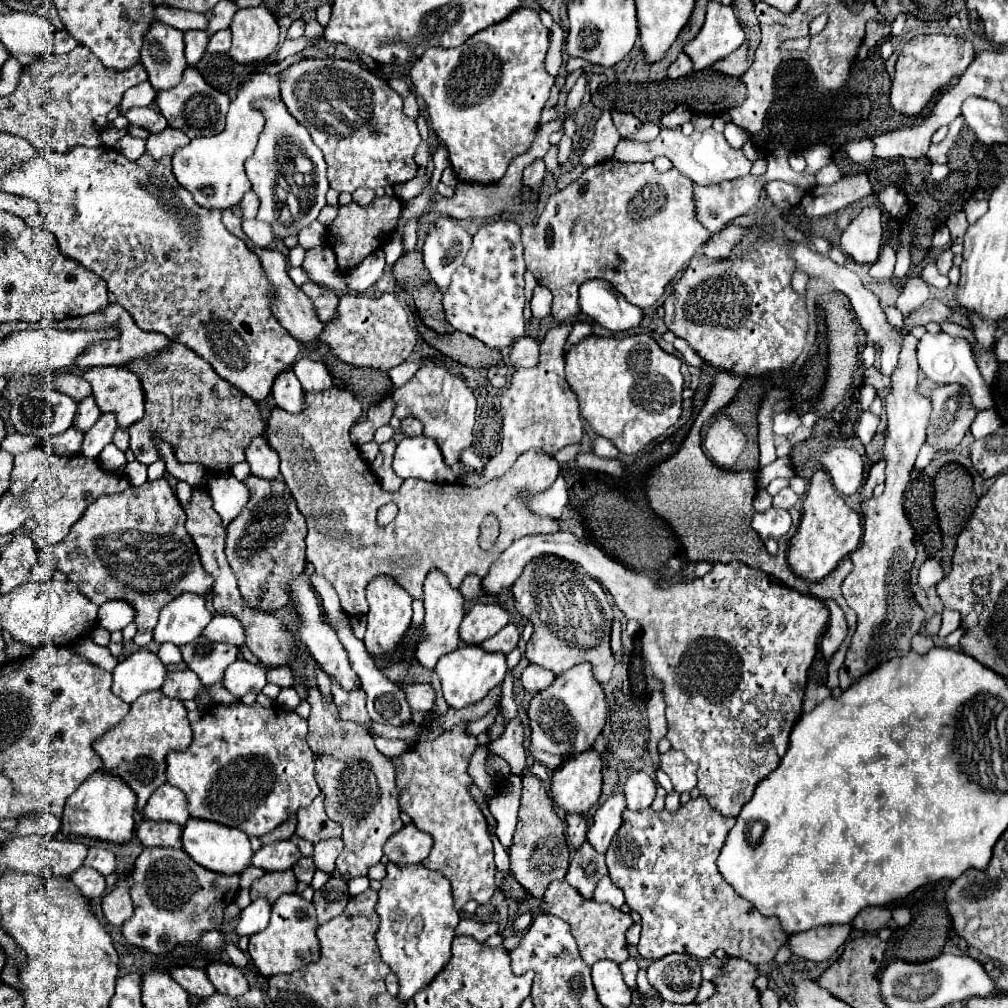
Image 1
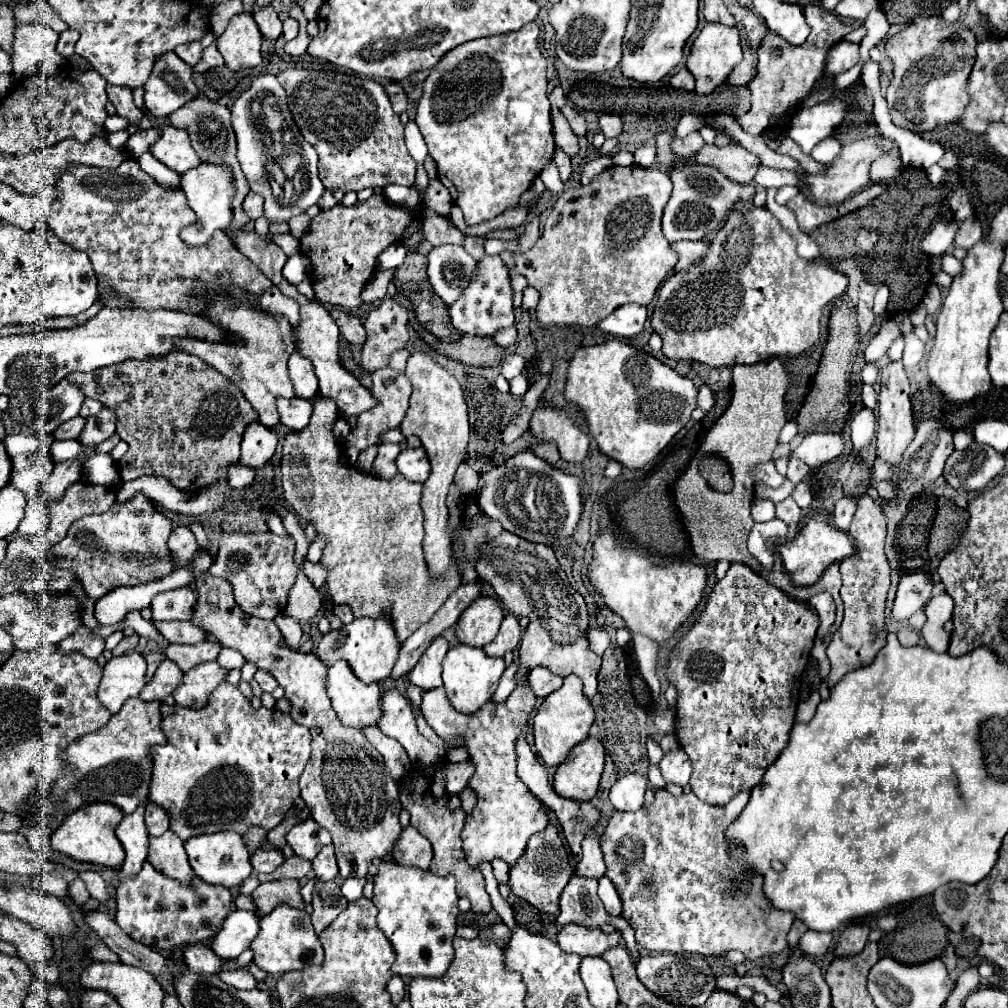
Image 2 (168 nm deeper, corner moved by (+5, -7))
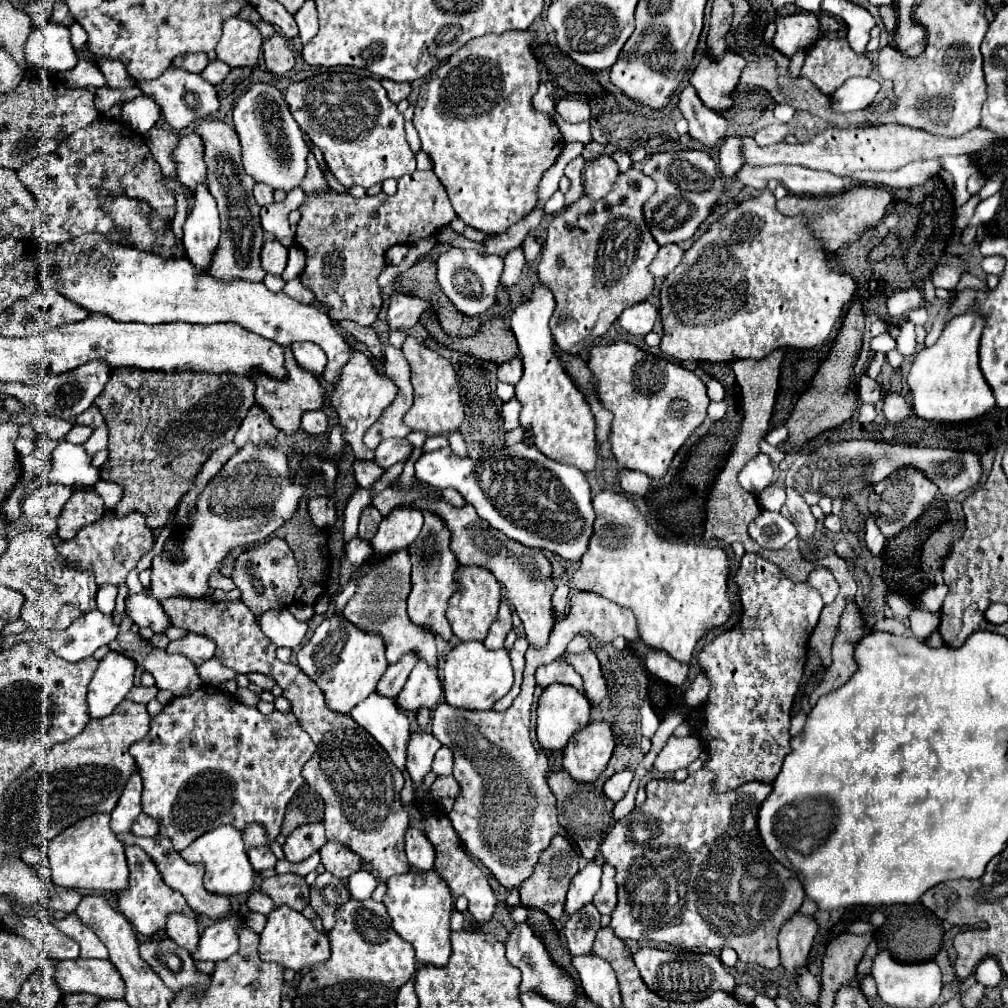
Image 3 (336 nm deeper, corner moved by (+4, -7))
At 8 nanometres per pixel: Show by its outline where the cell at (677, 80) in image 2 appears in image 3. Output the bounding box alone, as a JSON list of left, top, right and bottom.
[679,84,729,148]

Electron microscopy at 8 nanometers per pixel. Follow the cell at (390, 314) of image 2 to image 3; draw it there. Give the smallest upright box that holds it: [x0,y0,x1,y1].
[387,294,429,330]

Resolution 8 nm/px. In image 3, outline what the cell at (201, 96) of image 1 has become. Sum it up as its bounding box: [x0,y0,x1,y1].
[195,118,265,282]

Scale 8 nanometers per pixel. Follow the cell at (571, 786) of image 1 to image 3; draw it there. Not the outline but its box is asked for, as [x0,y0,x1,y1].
[563,722,613,782]

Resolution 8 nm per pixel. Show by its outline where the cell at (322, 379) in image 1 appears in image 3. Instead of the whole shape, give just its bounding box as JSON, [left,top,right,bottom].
[291,342,327,378]

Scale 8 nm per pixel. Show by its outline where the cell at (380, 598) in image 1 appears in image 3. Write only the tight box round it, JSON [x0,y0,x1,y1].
[297,616,389,714]

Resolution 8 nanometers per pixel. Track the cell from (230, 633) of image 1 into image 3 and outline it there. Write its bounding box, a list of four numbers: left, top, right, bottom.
[127,592,173,634]

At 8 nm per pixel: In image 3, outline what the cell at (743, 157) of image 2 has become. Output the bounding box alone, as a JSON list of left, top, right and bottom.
[741,124,999,176]

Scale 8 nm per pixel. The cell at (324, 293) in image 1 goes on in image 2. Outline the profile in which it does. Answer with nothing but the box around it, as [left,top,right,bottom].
[330,308,366,346]

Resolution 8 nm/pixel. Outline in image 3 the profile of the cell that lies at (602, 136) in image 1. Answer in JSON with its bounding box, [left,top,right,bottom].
[555,116,591,145]

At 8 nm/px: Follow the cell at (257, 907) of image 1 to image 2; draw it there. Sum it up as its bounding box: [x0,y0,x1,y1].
[210,910,258,958]

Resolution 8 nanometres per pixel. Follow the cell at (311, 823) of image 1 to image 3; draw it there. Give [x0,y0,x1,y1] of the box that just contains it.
[283,824,325,862]

